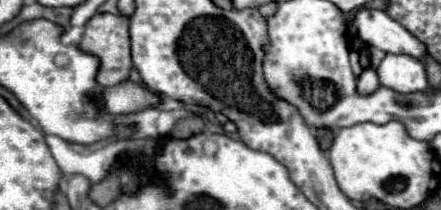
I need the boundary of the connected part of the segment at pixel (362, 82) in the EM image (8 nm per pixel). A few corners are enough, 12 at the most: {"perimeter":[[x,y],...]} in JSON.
{"perimeter":[[365,69],[357,79],[361,95],[375,93],[379,87],[377,73]]}

